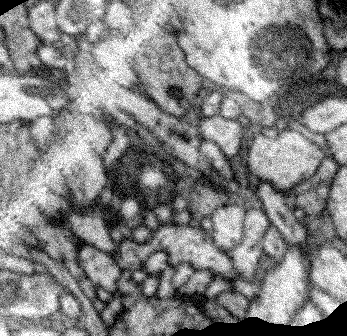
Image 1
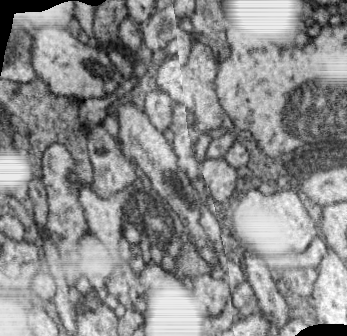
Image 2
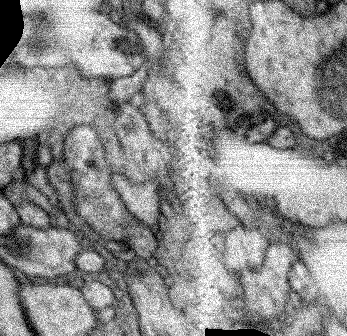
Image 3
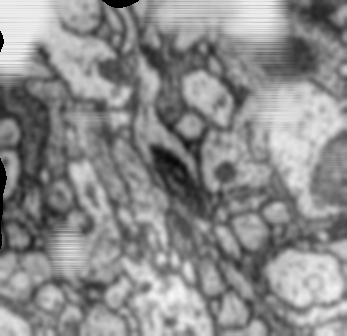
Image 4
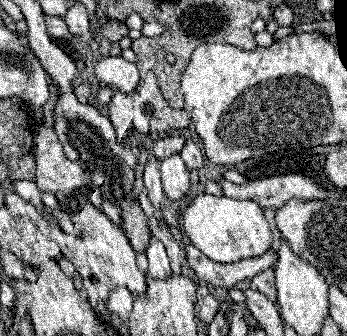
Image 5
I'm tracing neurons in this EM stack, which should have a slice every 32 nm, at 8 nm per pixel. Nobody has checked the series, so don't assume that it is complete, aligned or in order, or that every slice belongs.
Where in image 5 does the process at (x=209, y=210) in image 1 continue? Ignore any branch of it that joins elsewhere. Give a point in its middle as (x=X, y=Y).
(x=132, y=213)

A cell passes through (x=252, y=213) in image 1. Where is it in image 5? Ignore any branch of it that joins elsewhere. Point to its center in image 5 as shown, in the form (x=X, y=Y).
(x=163, y=323)

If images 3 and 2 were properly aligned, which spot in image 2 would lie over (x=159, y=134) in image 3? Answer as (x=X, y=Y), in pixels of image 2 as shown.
(x=128, y=158)

